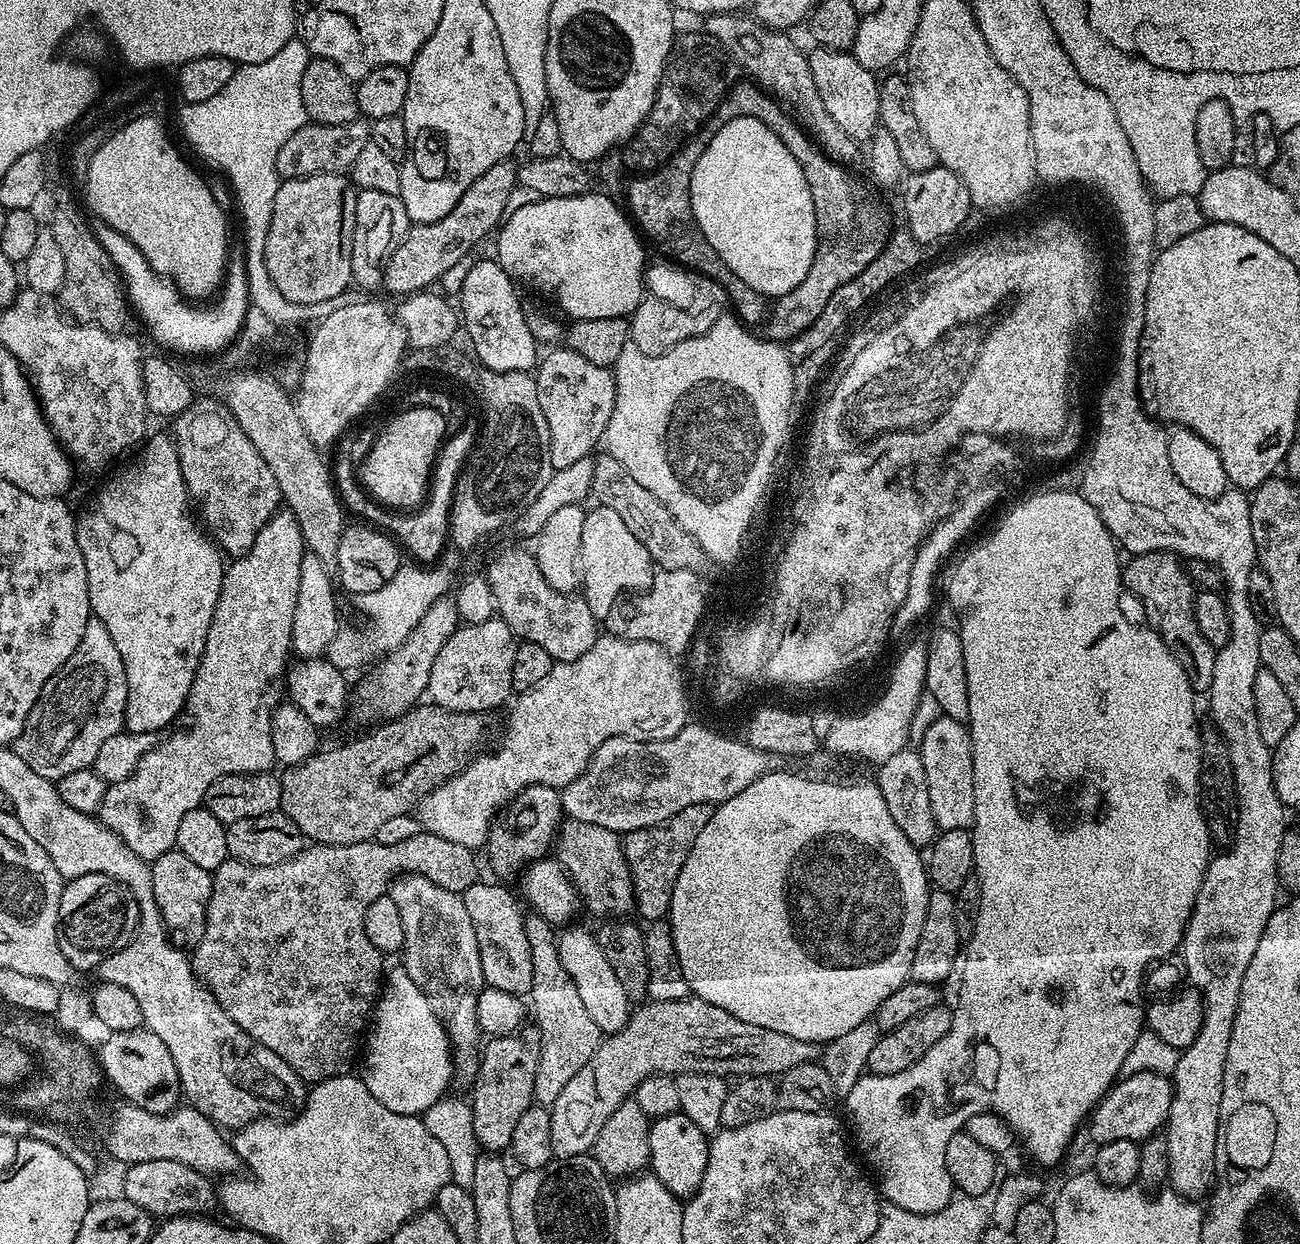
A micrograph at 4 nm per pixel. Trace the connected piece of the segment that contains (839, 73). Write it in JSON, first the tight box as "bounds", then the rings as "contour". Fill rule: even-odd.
{"bounds":[808,47,880,142],"contour":[[[817,47],[816,53],[808,56],[808,65],[814,74],[814,86],[818,86],[818,98],[822,98],[822,106],[858,142],[872,139],[880,123],[880,85],[877,77],[868,68],[863,68],[852,57],[851,51],[832,52],[829,48]]]}

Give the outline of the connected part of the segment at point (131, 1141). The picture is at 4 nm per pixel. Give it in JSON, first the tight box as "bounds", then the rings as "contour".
{"bounds":[108,1102,241,1178],"contour":[[[124,1102],[121,1105],[113,1114],[112,1125],[108,1128],[108,1148],[114,1159],[121,1160],[121,1165],[155,1160],[182,1162],[209,1178],[227,1177],[235,1173],[232,1172],[235,1168],[241,1167],[240,1158],[232,1148],[229,1137],[198,1109],[180,1106],[166,1114],[150,1114],[136,1104]]]}

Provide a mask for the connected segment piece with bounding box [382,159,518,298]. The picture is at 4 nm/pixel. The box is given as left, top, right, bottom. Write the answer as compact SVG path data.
M511 159L498 162L482 174L458 198L454 210L446 214L438 222L429 224L412 224L402 238L398 250L394 250L384 267L383 291L393 292L396 298L412 295L431 289L439 276L444 276L479 240L484 240L497 231L498 225L505 219L510 205L513 203L512 191L518 188L518 168Z

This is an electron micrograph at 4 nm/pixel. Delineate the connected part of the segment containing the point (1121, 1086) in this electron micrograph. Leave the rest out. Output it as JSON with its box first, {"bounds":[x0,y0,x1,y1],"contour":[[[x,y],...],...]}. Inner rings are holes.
{"bounds":[1086,1072,1172,1145],"contour":[[[1156,1072],[1124,1076],[1117,1079],[1099,1104],[1092,1109],[1086,1132],[1088,1128],[1097,1145],[1119,1140],[1143,1142],[1157,1135],[1167,1125],[1171,1105],[1172,1082],[1169,1077]]]}

